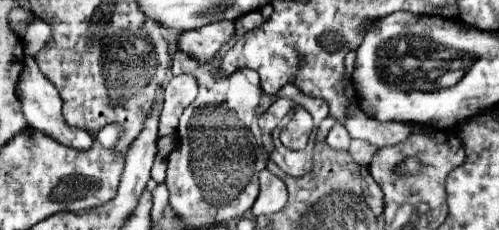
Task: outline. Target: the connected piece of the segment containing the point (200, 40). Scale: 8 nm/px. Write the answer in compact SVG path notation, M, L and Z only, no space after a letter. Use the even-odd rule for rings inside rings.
M212 22L208 26L202 26L200 30L188 30L180 34L178 48L192 54L194 58L200 58L204 62L210 62L214 54L220 50L222 44L226 44L234 36L234 22Z

